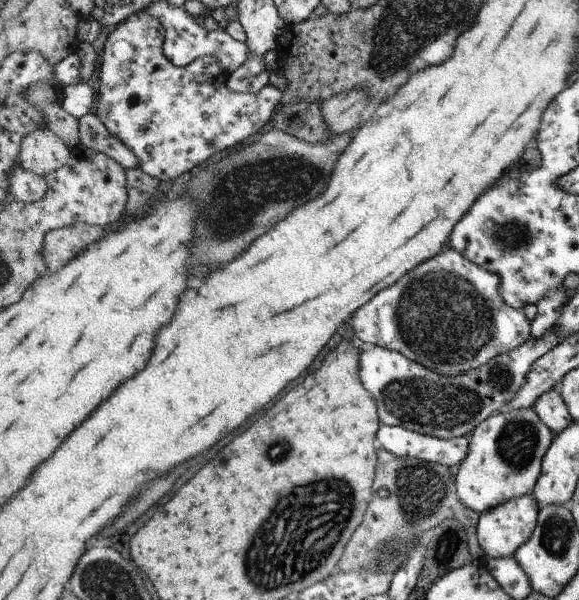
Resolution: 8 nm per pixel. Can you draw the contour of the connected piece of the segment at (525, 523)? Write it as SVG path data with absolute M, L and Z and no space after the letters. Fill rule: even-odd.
M523 494L519 498L509 500L509 503L495 509L483 512L478 519L477 538L479 546L485 551L485 559L509 559L514 557L519 548L530 540L538 520L539 508L532 494Z

